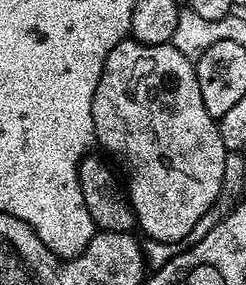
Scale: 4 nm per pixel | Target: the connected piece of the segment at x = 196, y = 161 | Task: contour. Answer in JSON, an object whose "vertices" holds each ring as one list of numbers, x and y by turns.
{"vertices":[[128,37,118,44,106,57,106,65,102,69,102,77,98,77,98,85,94,89,94,101,92,102,92,117,94,119,95,142,101,143,112,155,120,155,122,162,128,166,128,183,126,182,126,194,128,202,132,204,132,212,136,214,136,227,145,231,148,239,157,239,167,243,180,243,200,223,200,218,211,209,220,195,220,190,226,182,226,148,217,120,208,112,206,105,202,105,202,91,198,89,198,77,193,60,182,57,178,49,174,49,167,43,162,45,146,45,138,43]]}

